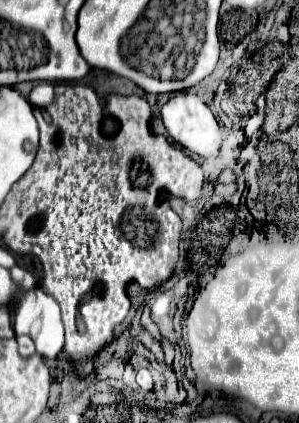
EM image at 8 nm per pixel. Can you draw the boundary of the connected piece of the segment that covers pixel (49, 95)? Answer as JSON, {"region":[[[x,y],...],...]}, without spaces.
{"region":[[[49,82],[37,84],[29,94],[29,102],[33,106],[47,106],[51,104],[51,100],[53,100],[53,86]]]}

